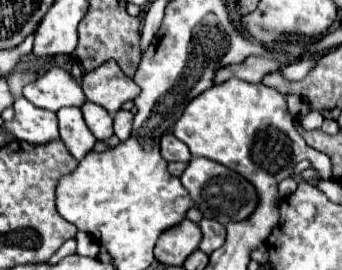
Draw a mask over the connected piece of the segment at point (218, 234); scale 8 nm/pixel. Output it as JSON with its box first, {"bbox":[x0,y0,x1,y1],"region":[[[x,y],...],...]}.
{"bbox":[199,218,227,254],"region":[[[203,218],[201,224],[199,224],[199,228],[201,228],[201,232],[203,232],[203,240],[201,240],[201,244],[199,244],[199,250],[203,250],[205,254],[211,254],[211,252],[215,252],[217,248],[223,246],[225,236],[227,236],[223,224],[219,224],[217,220],[207,220],[207,218]]]}

